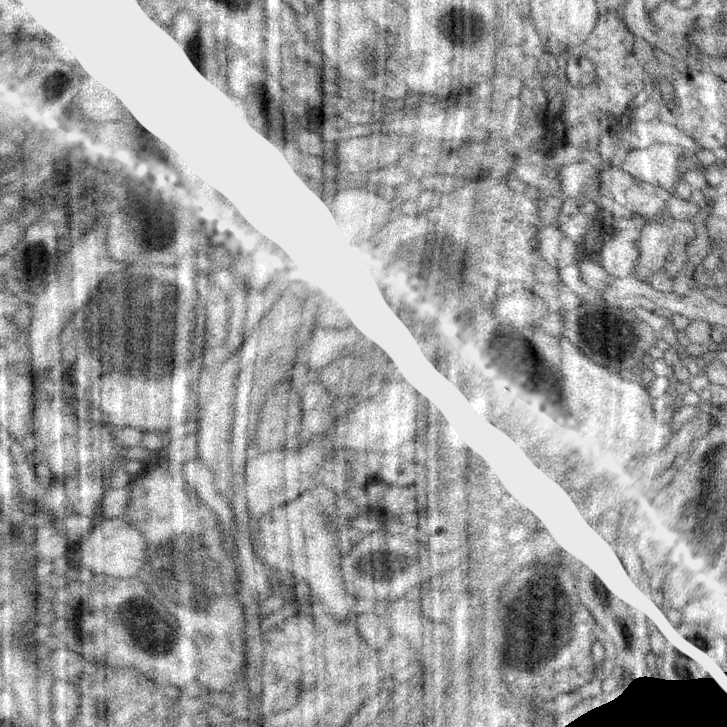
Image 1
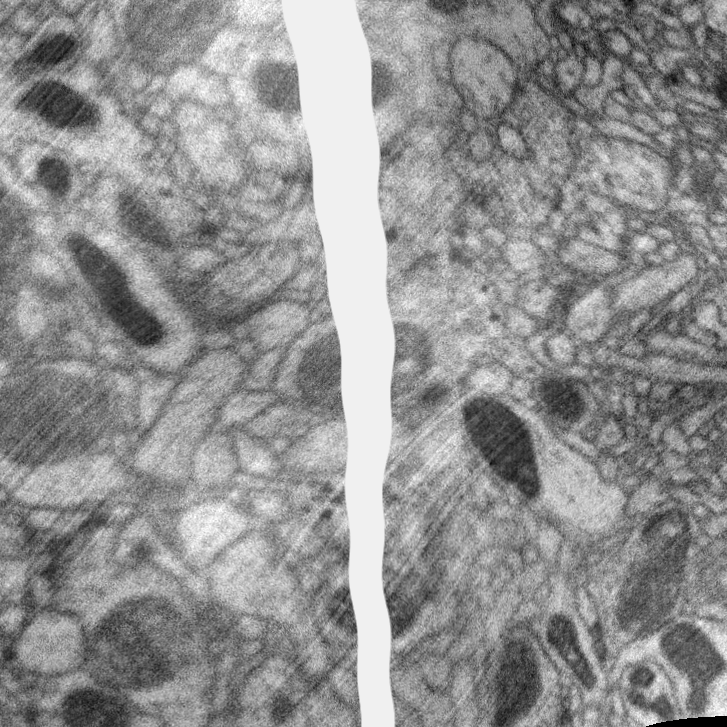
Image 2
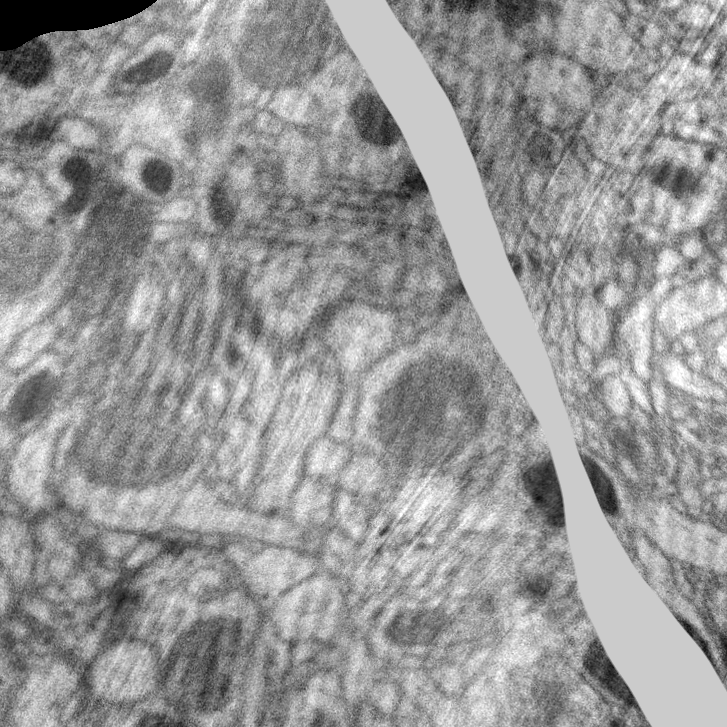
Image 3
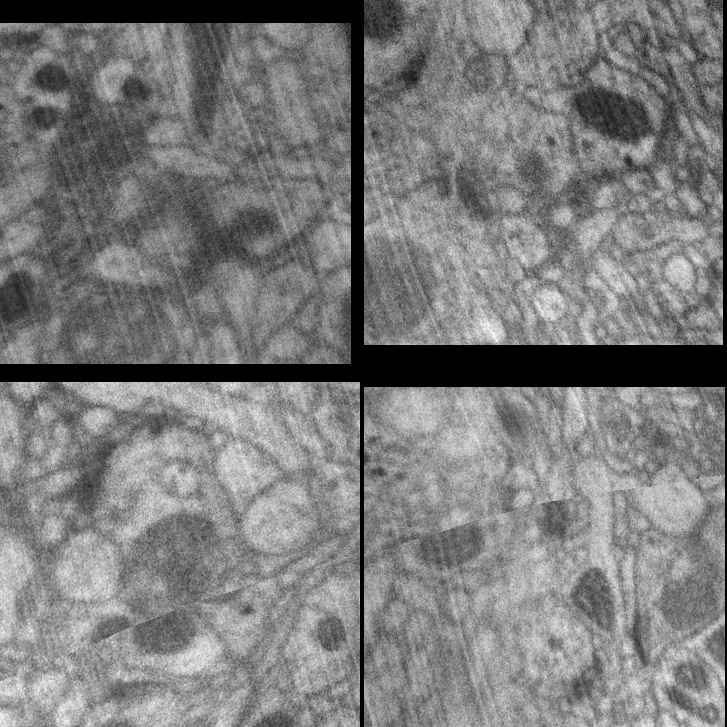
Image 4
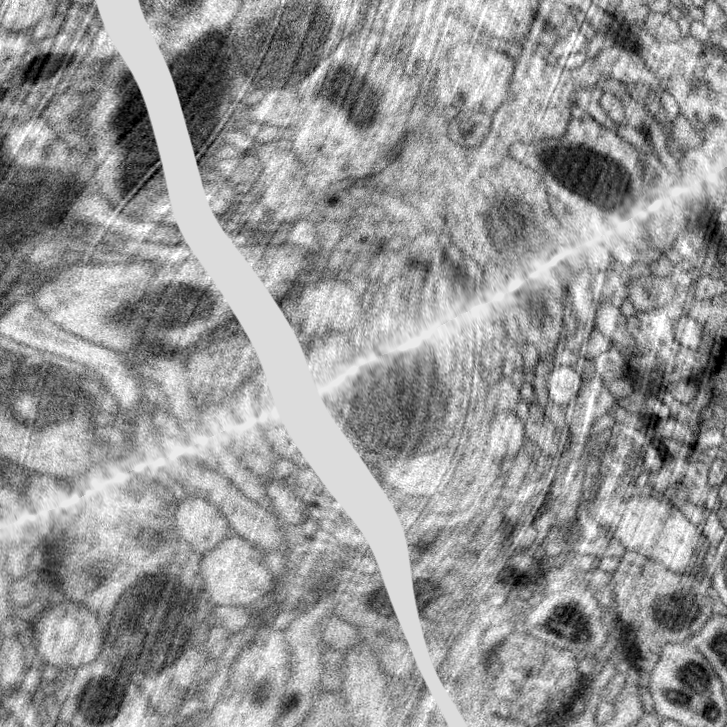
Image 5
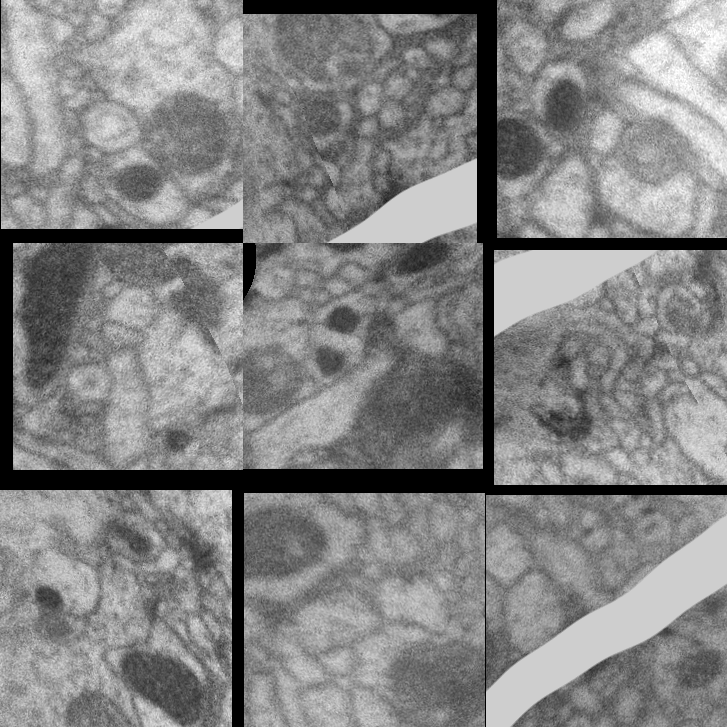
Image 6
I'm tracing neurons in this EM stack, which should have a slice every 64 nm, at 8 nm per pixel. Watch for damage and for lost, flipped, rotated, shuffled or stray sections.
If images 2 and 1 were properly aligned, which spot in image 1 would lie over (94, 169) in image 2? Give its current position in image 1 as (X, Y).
(228, 38)

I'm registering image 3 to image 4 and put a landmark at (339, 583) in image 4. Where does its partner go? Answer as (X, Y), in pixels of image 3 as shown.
(323, 678)

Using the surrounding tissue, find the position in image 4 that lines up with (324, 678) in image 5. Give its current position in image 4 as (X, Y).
(383, 631)

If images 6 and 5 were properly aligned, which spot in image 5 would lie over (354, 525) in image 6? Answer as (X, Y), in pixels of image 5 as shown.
(285, 262)

